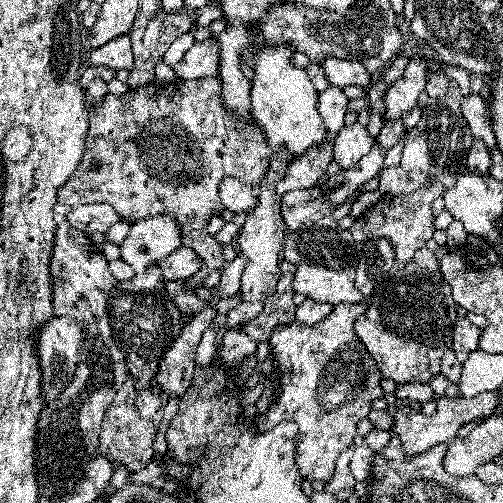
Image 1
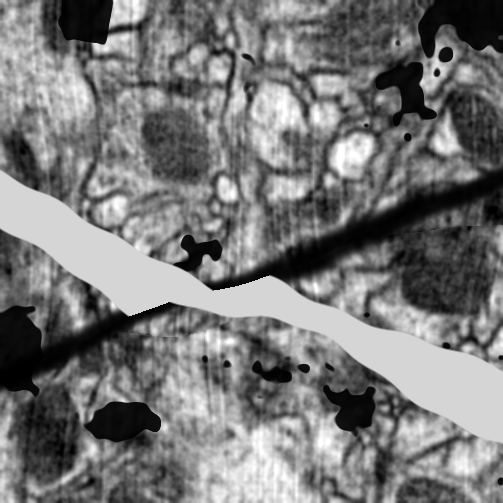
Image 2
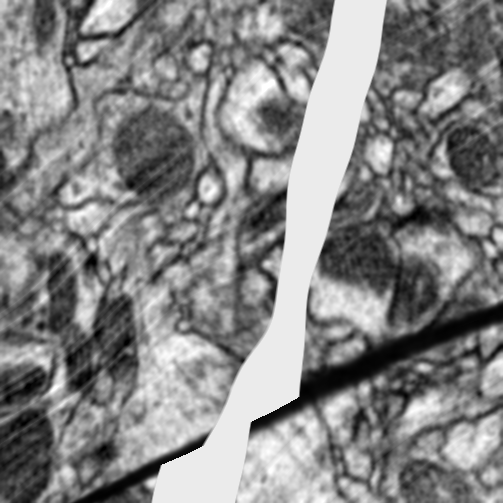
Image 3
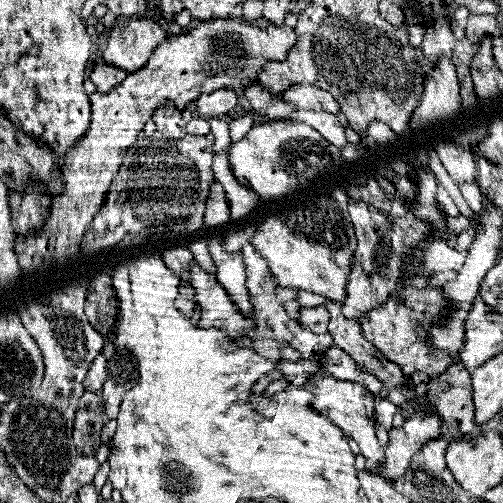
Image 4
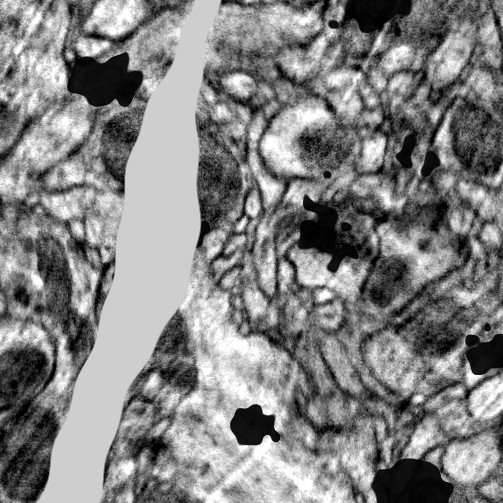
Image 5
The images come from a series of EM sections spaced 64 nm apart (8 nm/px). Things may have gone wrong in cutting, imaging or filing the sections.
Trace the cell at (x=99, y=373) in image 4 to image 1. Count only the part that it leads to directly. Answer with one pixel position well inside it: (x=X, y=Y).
(x=147, y=403)

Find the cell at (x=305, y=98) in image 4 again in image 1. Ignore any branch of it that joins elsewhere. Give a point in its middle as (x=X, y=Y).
(x=339, y=73)

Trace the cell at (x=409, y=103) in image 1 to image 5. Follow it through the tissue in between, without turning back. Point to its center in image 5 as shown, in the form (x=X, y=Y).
(x=444, y=66)

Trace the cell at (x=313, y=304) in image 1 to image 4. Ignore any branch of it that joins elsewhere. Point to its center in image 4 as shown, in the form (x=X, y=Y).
(x=318, y=320)

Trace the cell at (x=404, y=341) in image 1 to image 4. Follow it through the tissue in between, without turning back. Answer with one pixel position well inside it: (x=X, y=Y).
(x=400, y=334)

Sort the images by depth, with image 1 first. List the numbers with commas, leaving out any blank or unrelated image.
1, 2, 3, 5, 4

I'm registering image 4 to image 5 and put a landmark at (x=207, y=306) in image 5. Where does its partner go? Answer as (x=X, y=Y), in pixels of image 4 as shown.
(x=149, y=285)

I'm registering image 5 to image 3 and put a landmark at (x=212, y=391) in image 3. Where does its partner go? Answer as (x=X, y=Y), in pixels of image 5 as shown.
(x=269, y=398)

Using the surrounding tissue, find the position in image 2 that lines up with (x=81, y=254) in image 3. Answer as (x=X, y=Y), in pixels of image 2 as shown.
(x=83, y=298)

